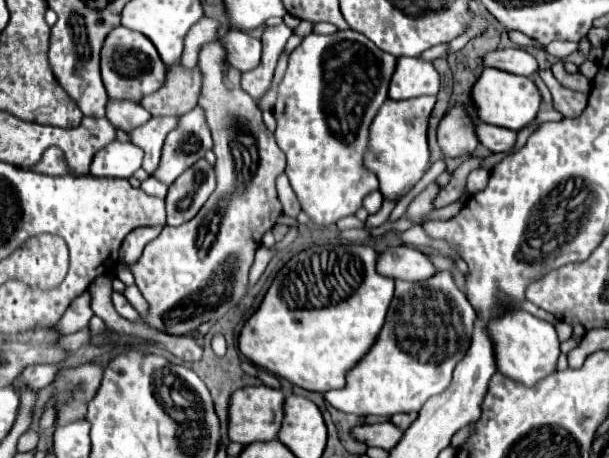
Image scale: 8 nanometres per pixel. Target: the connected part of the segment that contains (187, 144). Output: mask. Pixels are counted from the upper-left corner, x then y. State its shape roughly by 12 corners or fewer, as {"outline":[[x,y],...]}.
{"outline":[[200,107],[182,115],[154,177],[172,185],[210,149]]}

